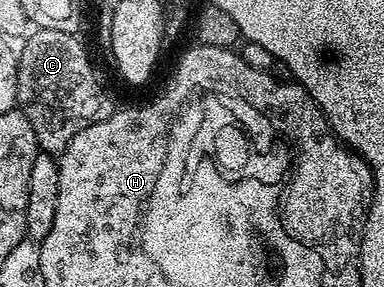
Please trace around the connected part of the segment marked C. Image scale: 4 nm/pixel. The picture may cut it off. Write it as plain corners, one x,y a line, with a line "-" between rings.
35,28
33,32
21,42
22,49
20,45
18,53
17,108
26,116
28,123
32,123
39,150
51,155
61,155
77,132
113,115
116,102
106,94
106,89
82,46
81,36
40,28

